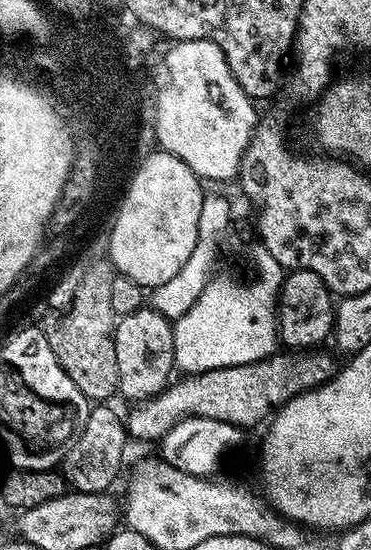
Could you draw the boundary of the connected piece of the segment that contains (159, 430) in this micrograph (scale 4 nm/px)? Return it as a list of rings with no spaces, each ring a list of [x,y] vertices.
[[[305,350],[300,354],[274,354],[268,359],[249,365],[227,366],[225,369],[207,370],[197,375],[182,375],[174,379],[157,396],[132,405],[125,424],[137,440],[160,441],[171,426],[184,416],[202,416],[219,422],[234,424],[248,430],[260,420],[268,421],[282,404],[288,404],[297,396],[320,388],[330,377],[333,360],[321,350]]]

